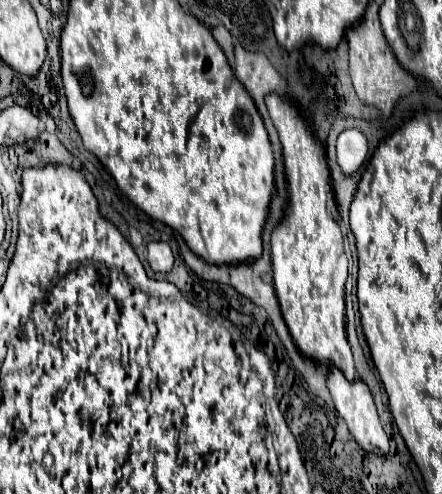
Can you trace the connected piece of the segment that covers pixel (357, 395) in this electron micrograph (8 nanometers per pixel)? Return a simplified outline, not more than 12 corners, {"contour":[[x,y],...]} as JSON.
{"contour":[[338,368],[328,390],[338,416],[366,450],[388,454],[388,436],[368,386]]}

